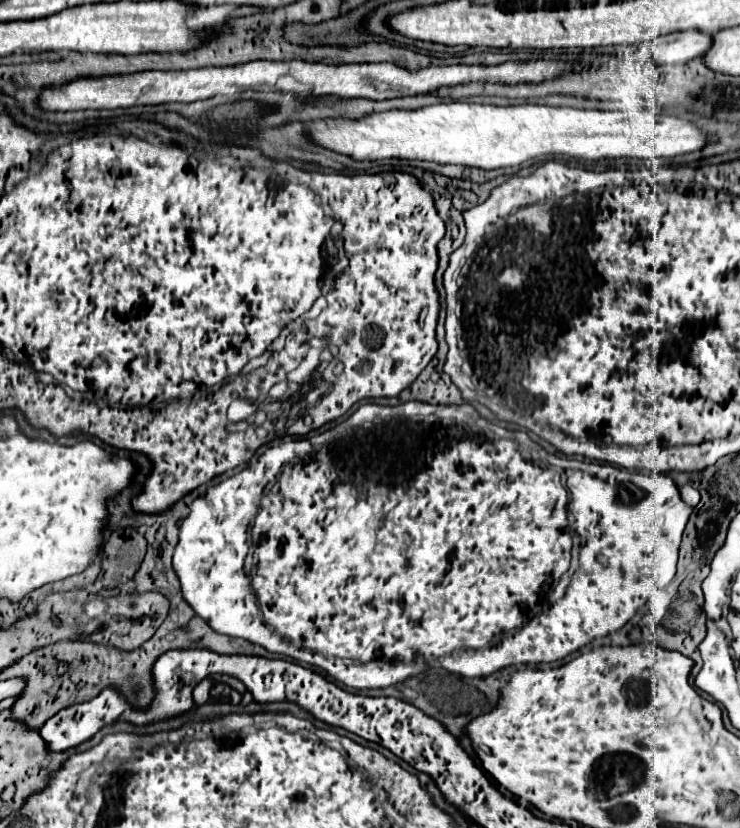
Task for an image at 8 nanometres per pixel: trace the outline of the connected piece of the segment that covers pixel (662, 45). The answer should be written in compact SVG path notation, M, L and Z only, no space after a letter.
M701 31L669 33L655 39L651 57L657 65L677 65L701 57L711 45L711 35Z

